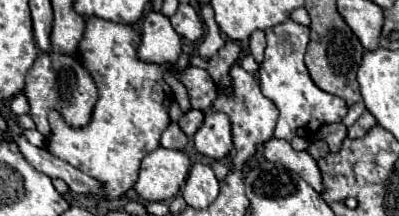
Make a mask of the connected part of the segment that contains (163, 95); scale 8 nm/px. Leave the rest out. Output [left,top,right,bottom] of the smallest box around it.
[47,16,217,200]

